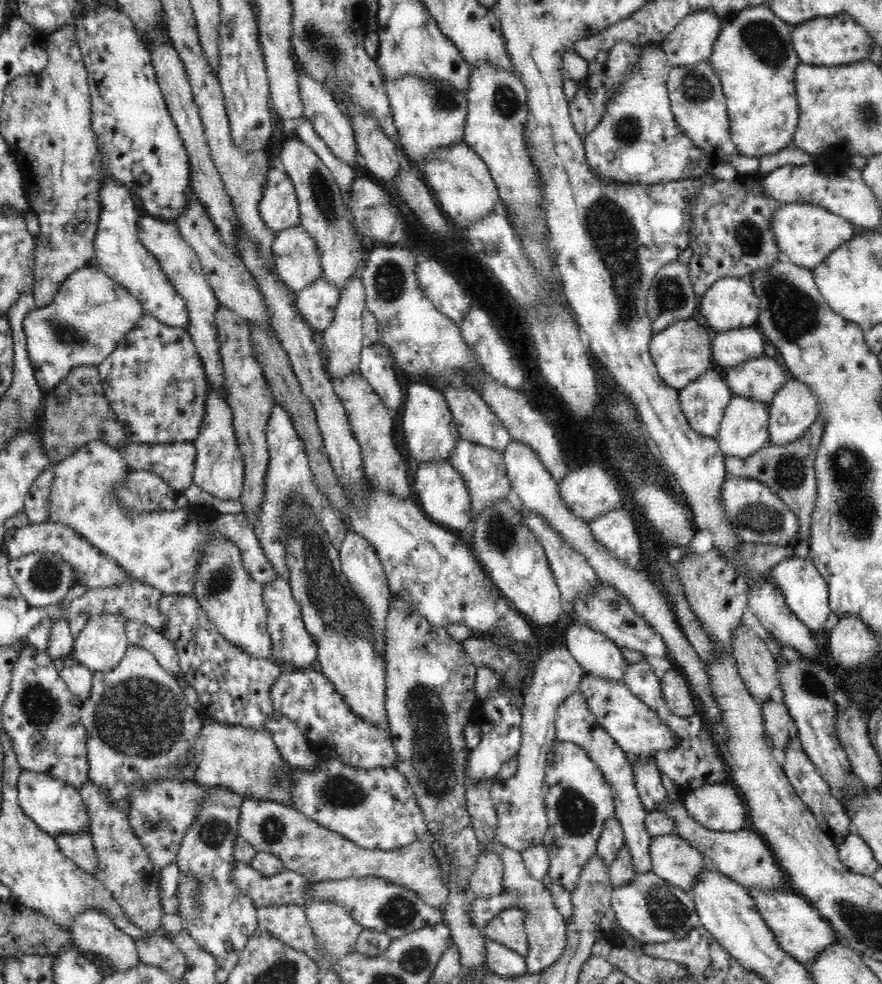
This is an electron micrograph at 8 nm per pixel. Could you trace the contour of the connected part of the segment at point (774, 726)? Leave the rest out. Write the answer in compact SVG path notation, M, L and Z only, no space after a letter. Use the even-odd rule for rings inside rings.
M776 695L768 703L762 706L762 716L765 722L765 733L771 740L772 748L786 750L790 742L791 716L787 712L786 705Z

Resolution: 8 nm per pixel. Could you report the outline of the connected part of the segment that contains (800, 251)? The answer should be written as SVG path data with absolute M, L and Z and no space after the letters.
M784 203L774 211L771 229L779 252L798 266L813 269L842 242L854 236L853 224L848 220L831 214L825 208L811 204Z

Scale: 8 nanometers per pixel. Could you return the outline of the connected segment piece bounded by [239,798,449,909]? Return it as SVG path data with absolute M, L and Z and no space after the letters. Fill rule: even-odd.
M246 798L239 818L239 835L257 852L275 854L285 869L304 875L309 882L326 879L380 877L390 883L414 890L428 906L439 909L449 900L449 886L444 872L432 852L429 839L419 839L412 844L392 850L370 850L358 846L339 832L328 830L316 821L286 804L268 799Z

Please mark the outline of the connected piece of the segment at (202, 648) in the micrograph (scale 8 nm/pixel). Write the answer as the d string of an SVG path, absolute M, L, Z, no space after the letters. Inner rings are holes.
M164 594L160 597L158 610L167 618L160 631L174 645L180 666L179 674L195 688L202 703L203 714L227 725L244 725L256 731L266 731L265 724L275 710L271 686L283 671L280 665L268 658L251 656L228 642L192 594Z

